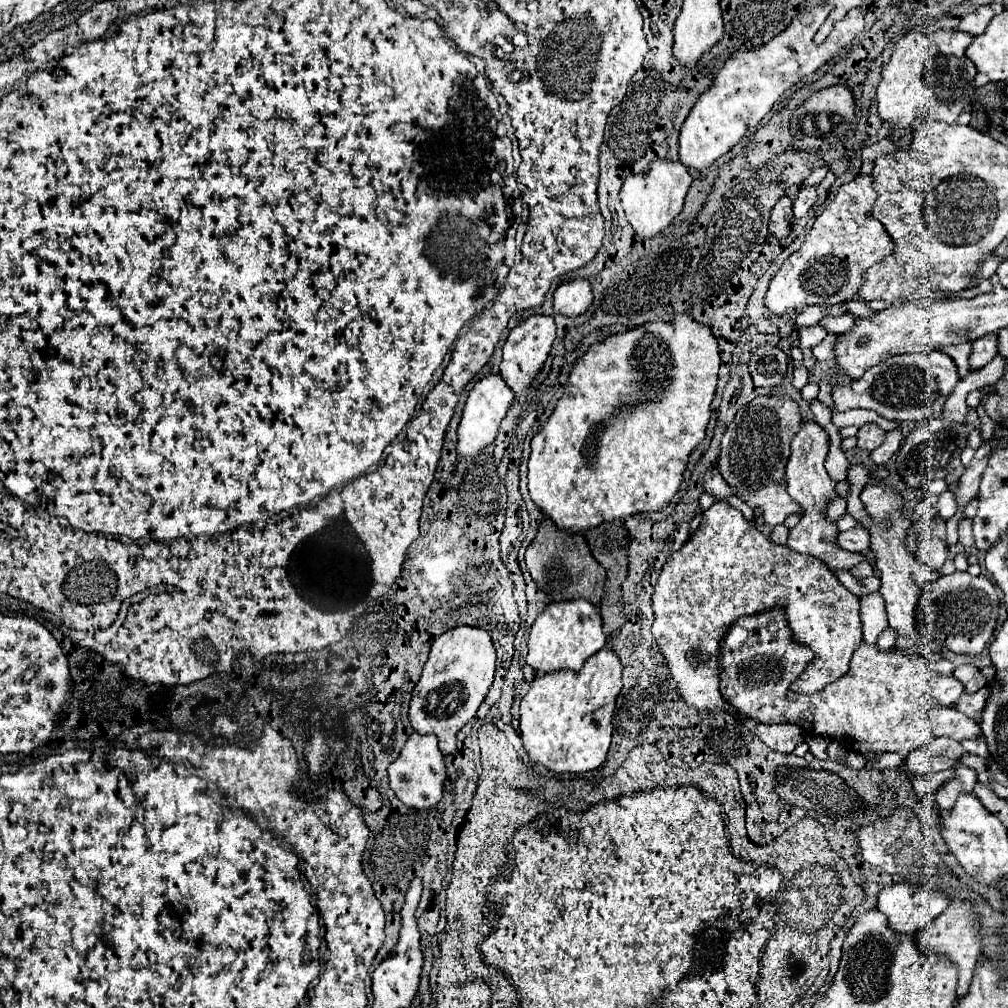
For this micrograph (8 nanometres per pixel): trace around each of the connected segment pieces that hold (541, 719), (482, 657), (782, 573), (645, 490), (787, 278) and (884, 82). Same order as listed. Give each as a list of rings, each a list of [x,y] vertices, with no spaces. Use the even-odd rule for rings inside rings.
[[[611,648],[589,656],[579,672],[537,674],[521,700],[521,726],[525,726],[521,740],[527,754],[553,772],[577,774],[599,768],[611,744],[611,720],[621,686],[621,662]]]
[[[459,624],[441,634],[429,652],[421,680],[413,690],[409,720],[419,734],[437,734],[443,754],[451,754],[457,732],[475,716],[495,676],[495,648],[491,636],[475,626]]]
[[[717,502],[713,504],[709,510],[703,512],[703,520],[697,528],[697,532],[683,544],[683,548],[673,554],[669,558],[669,562],[665,564],[661,576],[659,576],[659,582],[655,586],[655,594],[653,594],[653,610],[655,610],[655,624],[653,624],[653,636],[657,638],[659,642],[659,648],[663,652],[663,656],[667,658],[667,664],[669,664],[669,670],[671,670],[671,676],[677,680],[679,684],[679,694],[685,698],[687,704],[699,708],[699,710],[711,710],[711,712],[729,712],[731,706],[727,704],[727,700],[721,696],[719,692],[719,646],[721,646],[721,640],[727,632],[727,626],[731,626],[733,622],[737,622],[737,618],[741,616],[747,616],[747,614],[757,614],[757,612],[763,612],[763,610],[769,610],[773,606],[783,606],[785,612],[787,612],[787,622],[793,630],[793,636],[797,642],[809,646],[813,652],[815,652],[815,660],[809,664],[809,668],[801,674],[801,678],[797,682],[793,682],[791,690],[793,694],[815,694],[819,690],[823,690],[829,682],[835,682],[837,678],[841,678],[847,670],[849,670],[849,660],[851,660],[851,654],[855,652],[855,648],[859,646],[861,642],[861,618],[859,618],[859,598],[855,594],[851,594],[845,586],[841,586],[837,582],[837,578],[831,574],[831,570],[825,566],[825,562],[821,562],[819,558],[813,558],[809,554],[797,554],[797,552],[791,552],[787,546],[777,546],[773,544],[765,534],[761,534],[751,522],[745,520],[745,516],[741,514],[741,510],[729,506],[727,502]]]
[[[689,314],[663,316],[655,322],[647,322],[639,328],[633,328],[633,330],[627,330],[621,334],[611,334],[609,338],[591,344],[589,350],[573,364],[573,370],[569,374],[569,382],[567,382],[565,392],[559,398],[553,414],[549,416],[549,420],[543,424],[543,428],[531,440],[531,456],[527,462],[527,470],[529,470],[527,484],[529,484],[531,500],[561,530],[571,530],[571,532],[583,532],[583,530],[595,528],[603,520],[609,522],[613,518],[625,518],[625,516],[633,516],[637,512],[651,512],[651,510],[665,508],[681,484],[687,456],[705,438],[705,428],[707,428],[709,418],[711,418],[709,404],[711,404],[713,394],[715,394],[719,364],[721,364],[719,346],[717,346],[717,340],[713,338],[713,332],[709,330],[709,326],[699,324]]]
[[[869,174],[855,176],[837,190],[833,202],[813,222],[801,248],[773,274],[765,294],[765,304],[771,312],[783,314],[815,304],[833,306],[855,298],[863,282],[863,272],[893,252],[893,240],[887,230],[871,216],[873,202],[875,190]]]
[[[935,30],[929,34],[909,32],[895,42],[891,60],[883,66],[881,82],[877,86],[879,116],[883,122],[891,124],[893,134],[899,134],[899,128],[907,128],[907,126],[911,128],[919,116],[953,124],[957,116],[965,112],[965,106],[971,104],[975,94],[975,74],[977,74],[973,62],[965,56],[965,48],[971,44],[971,40],[973,40],[971,34],[959,30]]]

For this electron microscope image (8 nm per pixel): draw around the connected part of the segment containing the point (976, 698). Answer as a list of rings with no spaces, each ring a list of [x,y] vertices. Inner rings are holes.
[[[987,686],[981,688],[981,690],[977,690],[975,694],[967,694],[967,692],[965,692],[965,694],[953,704],[953,708],[957,708],[959,712],[963,712],[967,718],[979,722],[987,696],[989,696],[989,688],[987,688]]]

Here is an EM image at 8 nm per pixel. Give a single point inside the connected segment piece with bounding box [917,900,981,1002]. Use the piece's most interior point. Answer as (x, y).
(956, 934)

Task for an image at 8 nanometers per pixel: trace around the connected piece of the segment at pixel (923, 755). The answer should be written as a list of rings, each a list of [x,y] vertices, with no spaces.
[[[937,738],[929,746],[913,750],[905,758],[905,770],[909,774],[927,774],[937,770],[953,768],[953,764],[963,756],[963,746],[951,738]]]

